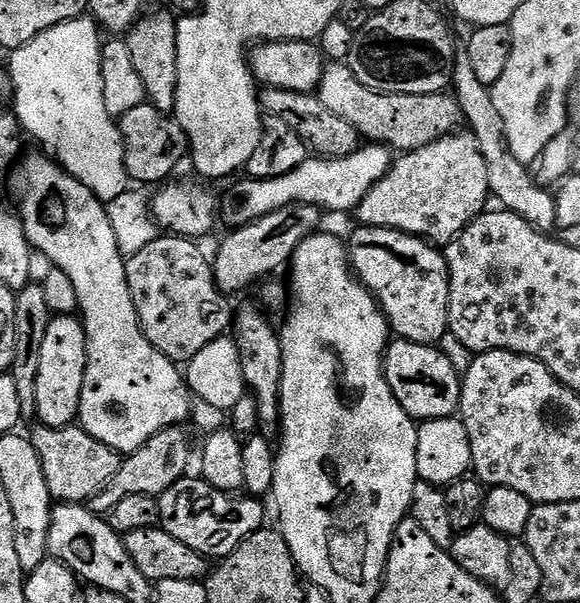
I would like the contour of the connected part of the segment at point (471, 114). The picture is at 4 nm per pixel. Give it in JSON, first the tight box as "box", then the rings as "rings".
{"box":[453,51,557,234],"rings":[[[466,51],[455,54],[455,75],[453,78],[453,96],[463,113],[466,128],[474,134],[481,151],[485,155],[485,167],[489,169],[489,187],[491,197],[499,200],[508,213],[521,215],[525,223],[541,232],[550,234],[555,229],[557,207],[550,188],[539,184],[534,176],[531,177],[528,166],[522,165],[507,147],[505,123],[501,123],[501,115],[497,112],[494,92],[488,86],[478,81],[473,72],[473,66]]]}

